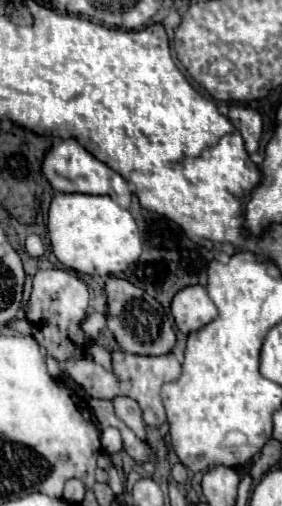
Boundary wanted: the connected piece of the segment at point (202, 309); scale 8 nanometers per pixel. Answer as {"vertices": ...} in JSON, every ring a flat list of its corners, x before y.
{"vertices":[[186,286,184,290,180,290,172,298,170,312,174,316,178,330,184,334,200,330,218,314,204,286]]}

